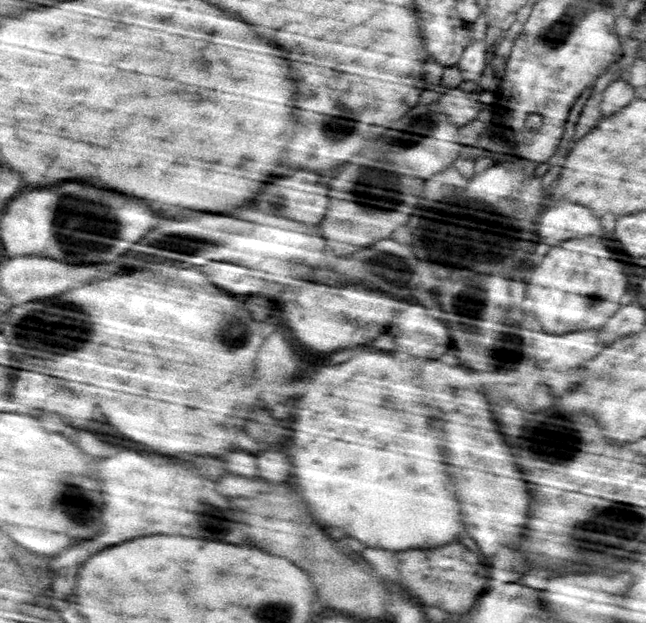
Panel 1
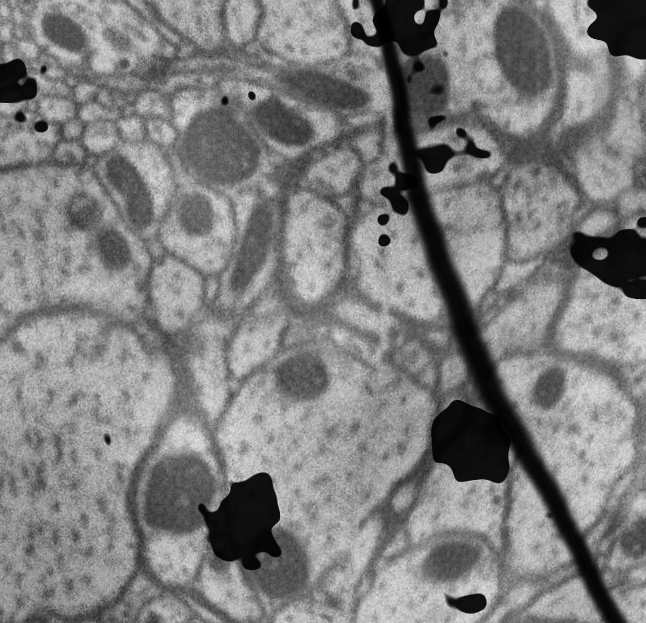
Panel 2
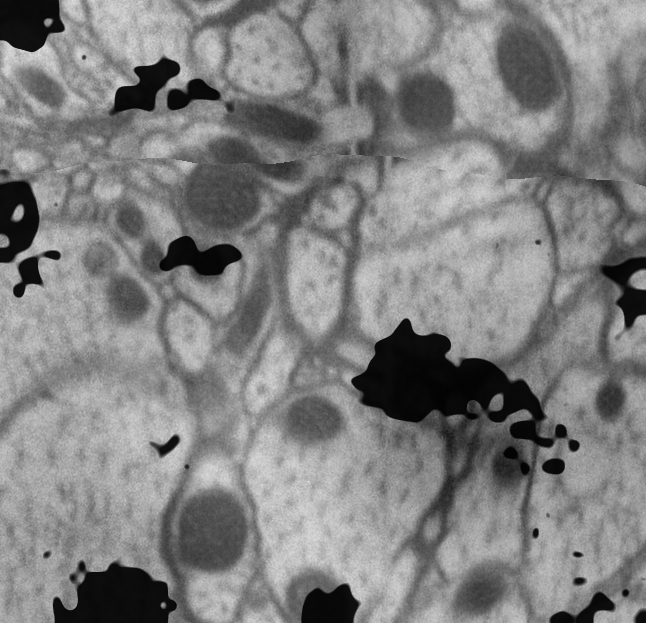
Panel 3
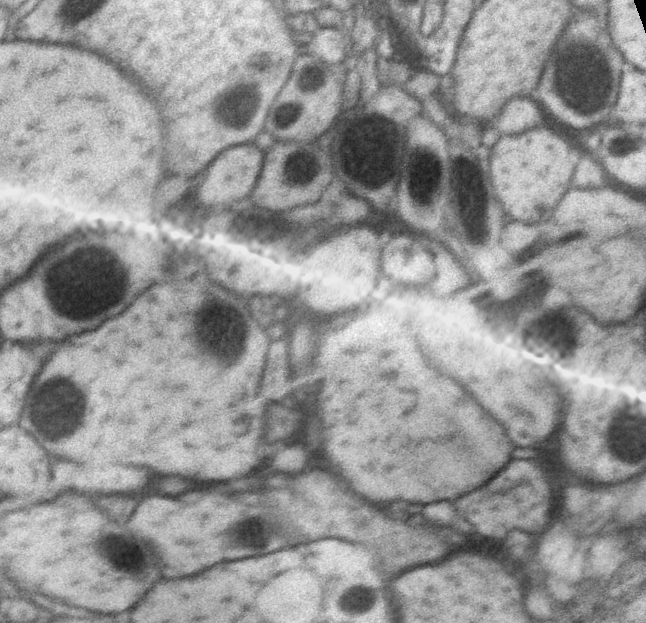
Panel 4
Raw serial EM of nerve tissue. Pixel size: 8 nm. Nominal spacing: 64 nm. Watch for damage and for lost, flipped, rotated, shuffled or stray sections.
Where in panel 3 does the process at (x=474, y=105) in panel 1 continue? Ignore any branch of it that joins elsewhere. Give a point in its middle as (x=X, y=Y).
(x=107, y=189)

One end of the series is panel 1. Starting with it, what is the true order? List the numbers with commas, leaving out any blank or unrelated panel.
1, 2, 3, 4

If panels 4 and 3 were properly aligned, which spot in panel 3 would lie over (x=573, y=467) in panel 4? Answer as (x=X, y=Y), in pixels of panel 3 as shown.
(x=540, y=151)

